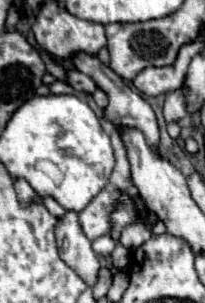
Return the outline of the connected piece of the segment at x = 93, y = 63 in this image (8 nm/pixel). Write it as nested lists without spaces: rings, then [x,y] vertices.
[[[78,53],[78,55],[72,57],[72,61],[74,61],[74,65],[76,65],[78,71],[86,73],[108,95],[108,107],[104,109],[104,117],[118,129],[118,133],[122,133],[122,125],[130,125],[130,129],[138,129],[138,131],[144,133],[148,145],[154,145],[154,149],[158,149],[160,133],[158,133],[156,115],[154,115],[152,107],[142,99],[142,95],[136,93],[136,91],[132,91],[110,67],[102,65],[98,57],[92,57],[92,55],[86,55],[86,53]]]

